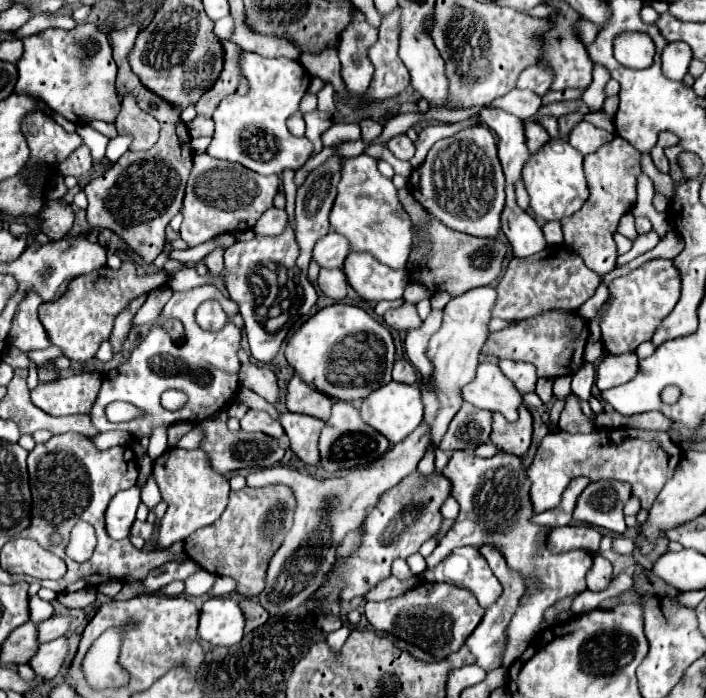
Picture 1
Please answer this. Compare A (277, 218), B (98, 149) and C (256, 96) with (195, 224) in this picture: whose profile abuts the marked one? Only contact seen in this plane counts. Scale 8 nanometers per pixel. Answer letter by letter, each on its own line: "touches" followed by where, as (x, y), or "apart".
A: touches (261, 215)
B: apart
C: touches (242, 165)

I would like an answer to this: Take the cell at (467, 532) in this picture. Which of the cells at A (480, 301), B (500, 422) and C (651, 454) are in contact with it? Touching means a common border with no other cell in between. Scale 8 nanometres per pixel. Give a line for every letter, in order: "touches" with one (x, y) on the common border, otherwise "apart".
A: touches (448, 461)
B: touches (510, 453)
C: touches (529, 491)

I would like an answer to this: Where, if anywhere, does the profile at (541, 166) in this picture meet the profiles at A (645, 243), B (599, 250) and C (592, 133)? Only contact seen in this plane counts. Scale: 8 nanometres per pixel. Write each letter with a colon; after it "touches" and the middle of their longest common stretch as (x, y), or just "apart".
A: apart
B: touches (587, 187)
C: touches (575, 148)

